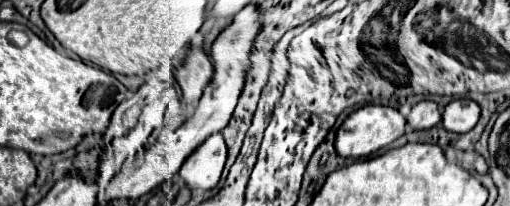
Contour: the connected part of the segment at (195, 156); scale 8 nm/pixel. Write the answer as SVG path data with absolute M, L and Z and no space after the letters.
M221 134L209 136L181 166L179 176L189 190L213 190L221 178L227 148Z

